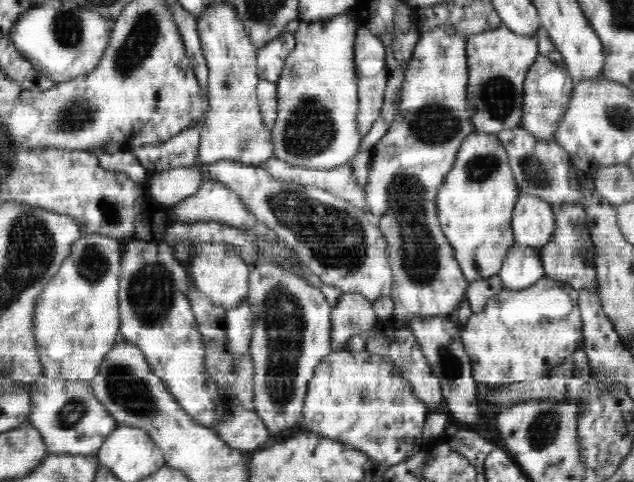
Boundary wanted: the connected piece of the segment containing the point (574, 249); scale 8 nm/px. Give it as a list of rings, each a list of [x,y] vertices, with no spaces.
[[[566,205],[555,209],[556,227],[552,240],[539,248],[543,270],[548,276],[580,293],[587,288],[597,291],[596,270],[594,259],[594,245],[590,239],[589,220],[586,218],[582,205]]]

